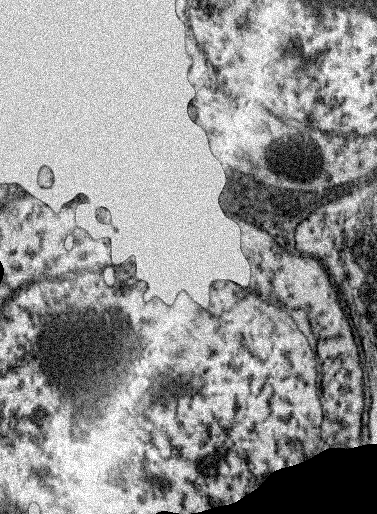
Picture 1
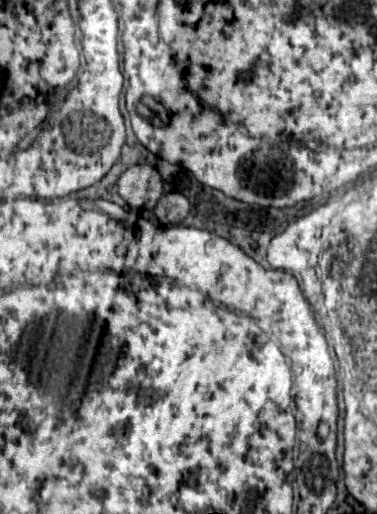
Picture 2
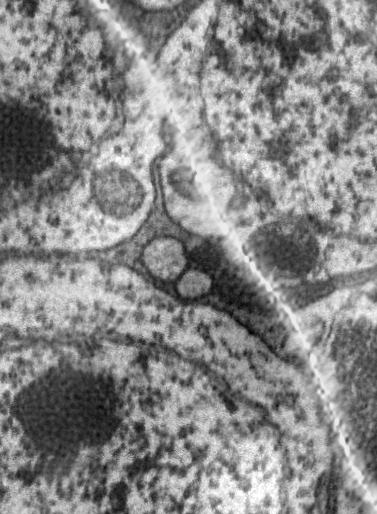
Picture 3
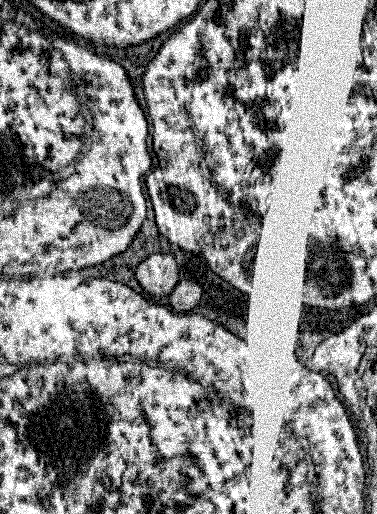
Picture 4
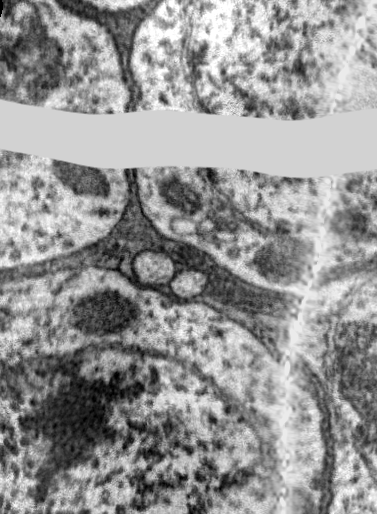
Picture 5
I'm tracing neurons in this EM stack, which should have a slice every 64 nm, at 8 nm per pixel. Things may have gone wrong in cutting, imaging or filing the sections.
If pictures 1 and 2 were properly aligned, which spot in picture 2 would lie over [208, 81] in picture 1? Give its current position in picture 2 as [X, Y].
[181, 81]

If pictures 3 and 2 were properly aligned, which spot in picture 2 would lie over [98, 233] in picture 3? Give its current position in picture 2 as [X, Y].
[70, 173]

